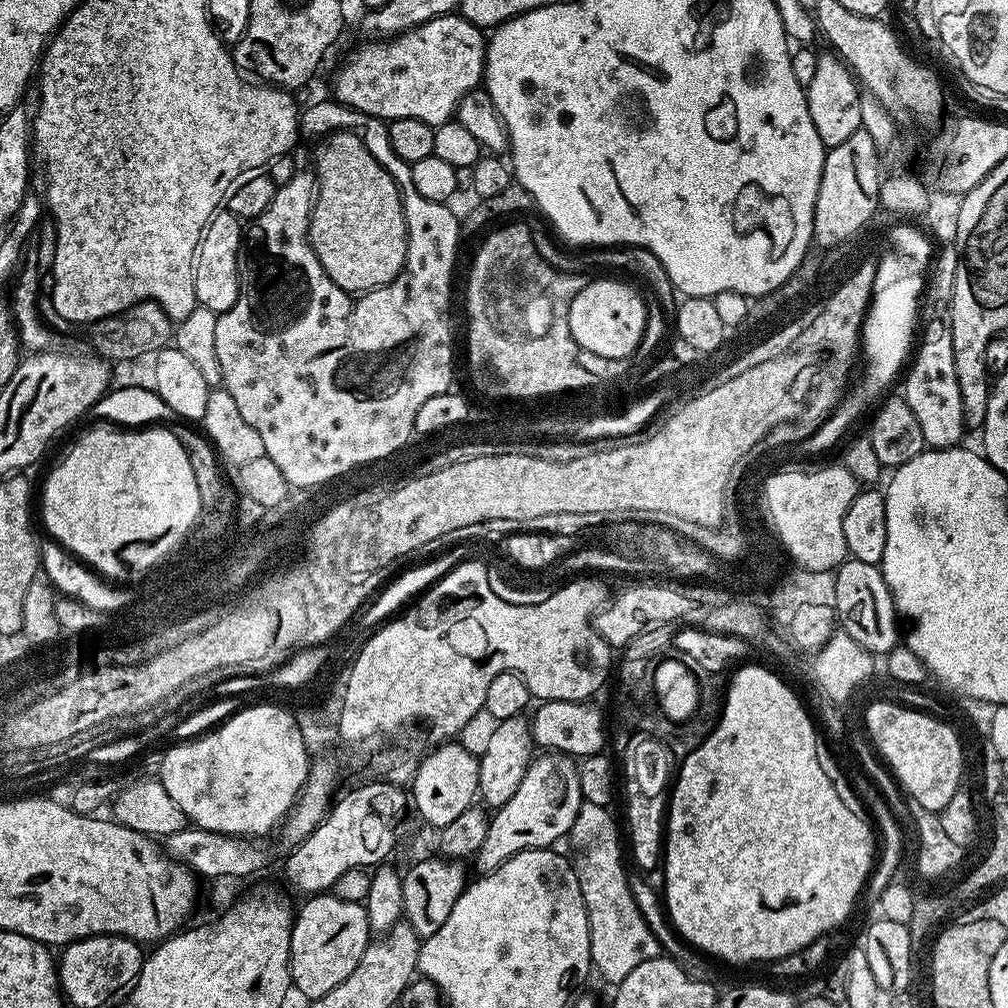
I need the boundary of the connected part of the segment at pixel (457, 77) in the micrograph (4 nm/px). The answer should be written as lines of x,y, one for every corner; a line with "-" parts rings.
439,16
412,28
409,32
401,32
400,35
391,38
376,38
368,43
372,44
364,44
361,48
354,49
336,72
334,96
347,108
376,116
385,122
398,118
418,118
435,126
453,119
463,98
481,87
484,78
486,36
465,16

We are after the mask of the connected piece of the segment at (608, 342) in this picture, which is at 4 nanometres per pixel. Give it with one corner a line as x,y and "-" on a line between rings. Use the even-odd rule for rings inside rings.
593,279
576,295
570,306
570,334
576,339
577,349
602,354
602,358
629,358
644,336
644,304
639,294
620,280

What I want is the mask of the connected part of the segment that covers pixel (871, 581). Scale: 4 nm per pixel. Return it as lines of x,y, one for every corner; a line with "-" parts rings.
849,558
835,569
834,575
837,588
836,618
843,632
871,654
886,654
897,647
899,640
896,639
899,636
901,639
902,628
898,623
892,595
879,567

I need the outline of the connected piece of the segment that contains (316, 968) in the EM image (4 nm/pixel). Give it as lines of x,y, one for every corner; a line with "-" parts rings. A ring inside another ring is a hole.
334,894
309,895
304,902
305,904
301,908
299,905
292,922
288,958
295,991
300,991
302,995
308,996
309,1001
313,1001
322,998
322,994
330,994
330,990
334,990
334,986
346,982
346,978
350,978
350,974
354,974
354,966
358,966
362,954
368,949
370,929
363,903
346,902

